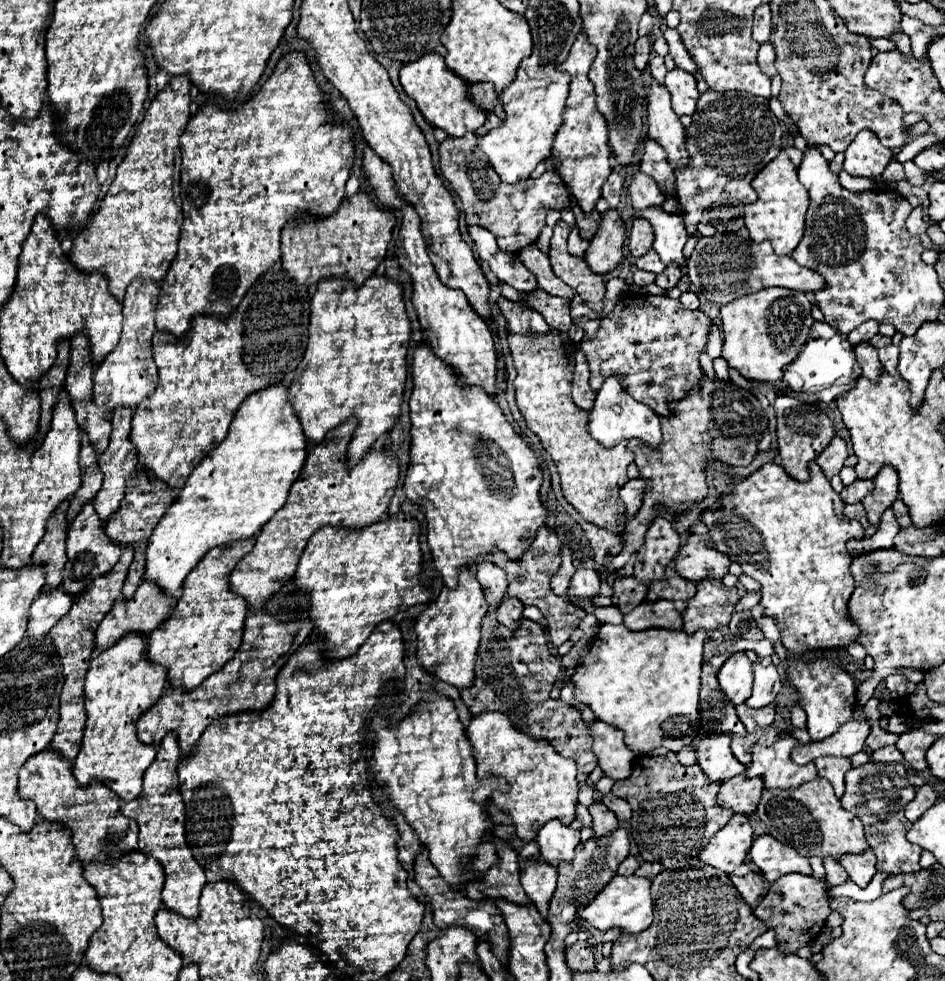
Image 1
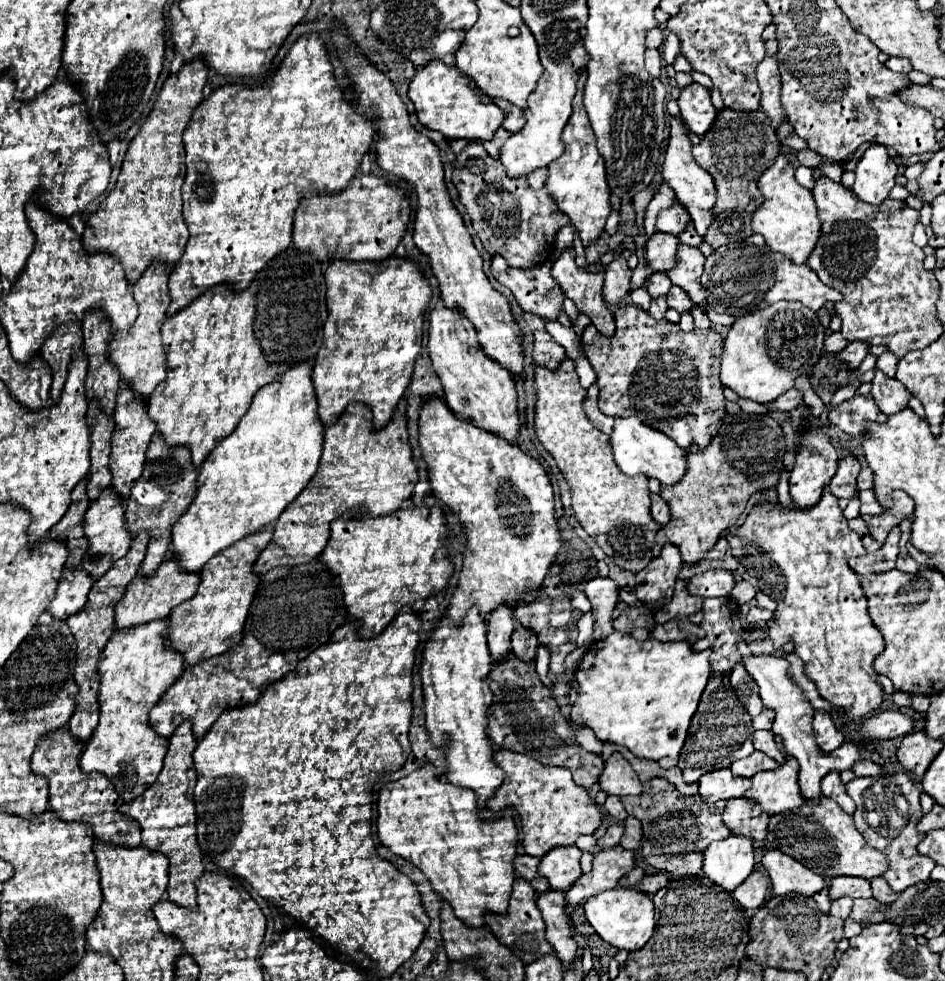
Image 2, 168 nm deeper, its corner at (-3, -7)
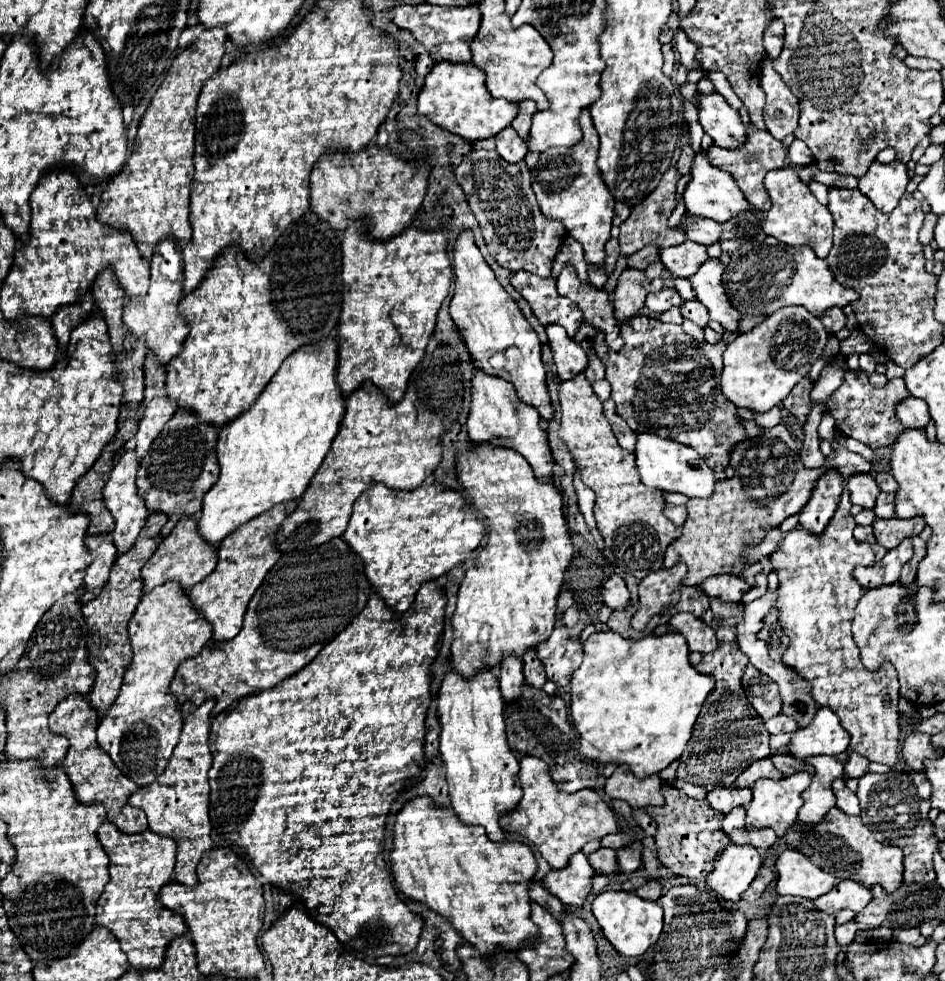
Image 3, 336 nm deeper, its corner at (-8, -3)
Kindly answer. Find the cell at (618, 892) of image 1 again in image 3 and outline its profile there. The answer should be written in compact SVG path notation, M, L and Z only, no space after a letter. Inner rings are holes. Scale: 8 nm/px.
M629 891L595 893L595 897L591 901L591 909L593 909L593 915L595 915L597 923L601 925L605 937L609 939L609 943L621 955L627 955L627 957L643 955L651 945L655 945L655 941L659 939L659 933L663 929L663 909L655 901L641 899L639 895L629 893Z

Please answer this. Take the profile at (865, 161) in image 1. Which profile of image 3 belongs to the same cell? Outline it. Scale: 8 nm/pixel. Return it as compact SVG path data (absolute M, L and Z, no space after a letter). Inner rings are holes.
M897 159L891 163L875 161L871 163L869 171L859 179L859 191L867 195L879 211L891 213L905 193L907 183L909 177L905 163Z

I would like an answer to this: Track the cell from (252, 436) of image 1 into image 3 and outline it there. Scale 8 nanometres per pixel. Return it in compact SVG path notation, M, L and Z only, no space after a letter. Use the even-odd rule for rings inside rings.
M323 337L295 351L269 381L259 401L219 431L219 479L205 493L197 533L217 547L229 533L279 503L299 499L321 467L345 413L345 399L335 383L337 345Z

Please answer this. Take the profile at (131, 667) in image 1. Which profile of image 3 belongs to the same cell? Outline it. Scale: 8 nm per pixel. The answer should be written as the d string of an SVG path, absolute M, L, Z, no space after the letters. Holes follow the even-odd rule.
M165 583L143 595L129 619L127 633L133 657L125 669L117 701L99 721L97 743L125 777L147 787L165 771L183 725L175 699L169 695L169 683L179 663L195 657L209 641L209 623L189 607L189 599L175 583Z

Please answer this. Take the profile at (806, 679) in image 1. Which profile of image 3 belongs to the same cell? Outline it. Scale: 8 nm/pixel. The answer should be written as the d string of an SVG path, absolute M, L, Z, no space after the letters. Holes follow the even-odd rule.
M821 707L809 727L793 733L785 753L799 759L809 755L837 755L847 751L849 741L849 733L841 727L837 715L829 707Z

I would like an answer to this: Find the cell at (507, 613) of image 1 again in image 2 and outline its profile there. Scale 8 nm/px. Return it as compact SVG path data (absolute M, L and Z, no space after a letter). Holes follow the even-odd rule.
M518 627L516 633L512 635L512 651L518 659L524 659L526 663L536 661L536 649L538 649L538 639L532 635L532 631Z

